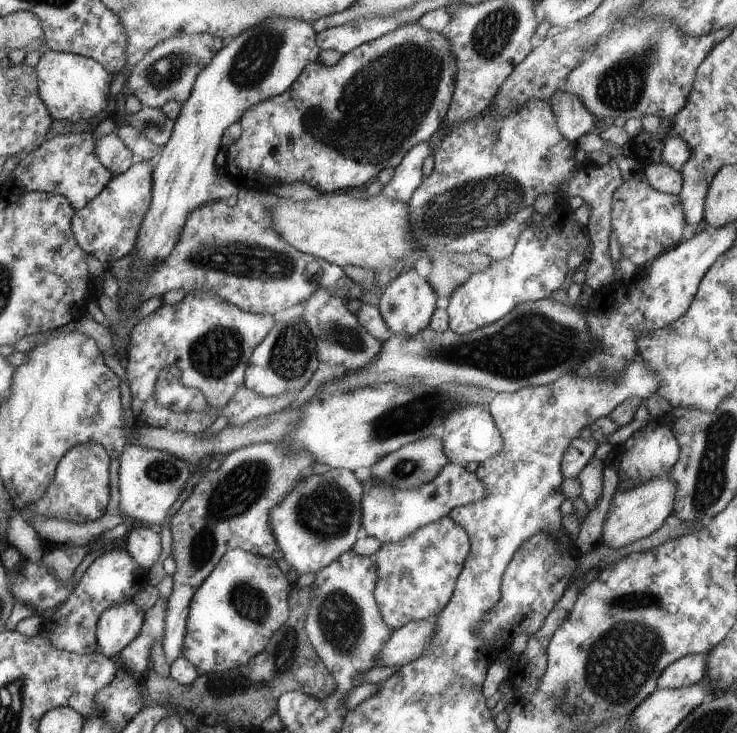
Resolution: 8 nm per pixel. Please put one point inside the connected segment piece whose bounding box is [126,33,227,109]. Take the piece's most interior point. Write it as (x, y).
(167, 73)

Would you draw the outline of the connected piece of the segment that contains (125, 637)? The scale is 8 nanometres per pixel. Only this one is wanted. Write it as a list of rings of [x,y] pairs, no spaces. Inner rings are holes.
[[[130,600],[108,607],[98,622],[100,653],[116,660],[143,627],[145,613]]]

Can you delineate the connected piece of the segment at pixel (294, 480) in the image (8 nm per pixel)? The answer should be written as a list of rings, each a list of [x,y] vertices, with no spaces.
[[[254,443],[228,453],[219,468],[208,470],[193,486],[190,496],[180,506],[180,510],[170,520],[173,536],[171,555],[176,562],[173,577],[173,592],[165,614],[163,649],[169,663],[181,656],[191,604],[200,586],[211,576],[211,572],[231,549],[245,549],[258,556],[271,557],[275,562],[284,558],[283,550],[272,528],[271,511],[278,507],[296,486],[312,473],[317,460],[308,451],[290,447],[288,443]]]

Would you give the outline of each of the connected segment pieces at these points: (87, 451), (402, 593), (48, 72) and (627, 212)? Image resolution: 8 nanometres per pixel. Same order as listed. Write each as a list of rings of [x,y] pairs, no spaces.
[[[80,443],[63,456],[46,494],[33,505],[24,507],[20,514],[34,528],[32,518],[36,514],[46,518],[82,522],[94,522],[104,516],[108,494],[110,494],[110,456],[103,445],[98,443]]]
[[[450,517],[430,523],[400,542],[383,543],[374,559],[380,576],[376,598],[384,622],[396,630],[412,621],[436,618],[451,600],[469,544],[468,533]]]
[[[49,48],[43,52],[35,69],[38,73],[40,100],[47,105],[53,120],[103,122],[108,118],[106,108],[113,74],[109,73],[99,61],[76,53],[52,51]]]
[[[642,177],[623,182],[615,192],[611,218],[611,228],[616,232],[622,257],[642,269],[664,251],[676,247],[686,228],[684,213],[679,195],[658,192]]]

